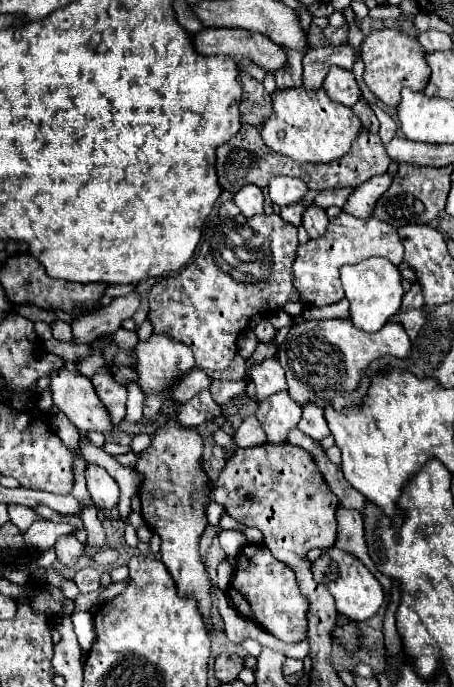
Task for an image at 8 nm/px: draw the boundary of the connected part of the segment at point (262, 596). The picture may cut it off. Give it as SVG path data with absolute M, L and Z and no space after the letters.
M245 545L239 551L227 597L239 615L251 619L273 637L287 643L299 643L307 637L309 601L299 591L295 571L289 565L279 563L265 545Z

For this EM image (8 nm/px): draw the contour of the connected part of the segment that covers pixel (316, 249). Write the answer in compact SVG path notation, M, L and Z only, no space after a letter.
M341 211L337 217L329 219L325 235L319 239L309 239L305 245L297 247L297 257L293 261L293 279L295 289L299 293L299 301L303 305L313 307L325 307L344 297L344 290L339 279L339 269L345 263L357 263L359 259L367 257L387 257L391 263L401 265L403 261L403 245L397 235L395 227L389 227L387 223L381 223L379 219L359 219L345 211Z

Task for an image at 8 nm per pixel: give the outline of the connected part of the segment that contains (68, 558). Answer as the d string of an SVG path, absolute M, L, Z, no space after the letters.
M63 535L55 543L57 557L65 565L75 565L77 559L83 555L83 543L79 543L73 535Z

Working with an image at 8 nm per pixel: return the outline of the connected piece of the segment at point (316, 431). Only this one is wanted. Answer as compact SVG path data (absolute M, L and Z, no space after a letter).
M317 405L303 407L303 417L301 417L297 427L315 441L321 441L329 435L329 427L327 427L327 421L323 417L323 409Z

